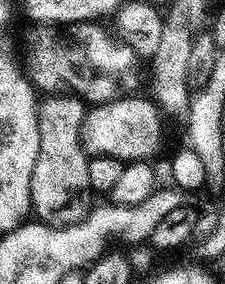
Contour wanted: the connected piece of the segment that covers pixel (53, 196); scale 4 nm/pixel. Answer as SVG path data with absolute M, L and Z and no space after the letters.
M64 93L43 98L38 104L40 153L36 157L30 182L30 206L33 214L49 225L65 225L77 221L83 217L88 207L82 200L82 190L90 183L90 163L86 160L86 151L78 136L82 127L84 131L88 107L81 98L73 94L62 94Z

